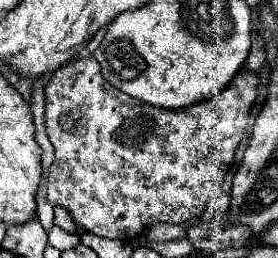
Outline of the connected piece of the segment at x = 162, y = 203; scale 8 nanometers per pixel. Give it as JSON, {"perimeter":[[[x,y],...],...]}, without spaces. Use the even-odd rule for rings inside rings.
{"perimeter":[[[76,57],[56,69],[46,87],[46,133],[56,149],[48,177],[48,201],[70,211],[72,219],[90,233],[108,239],[136,239],[154,223],[186,223],[200,215],[230,171],[236,149],[246,137],[250,109],[258,95],[260,79],[246,67],[236,73],[226,89],[184,109],[156,109],[108,85],[94,57]]]}

